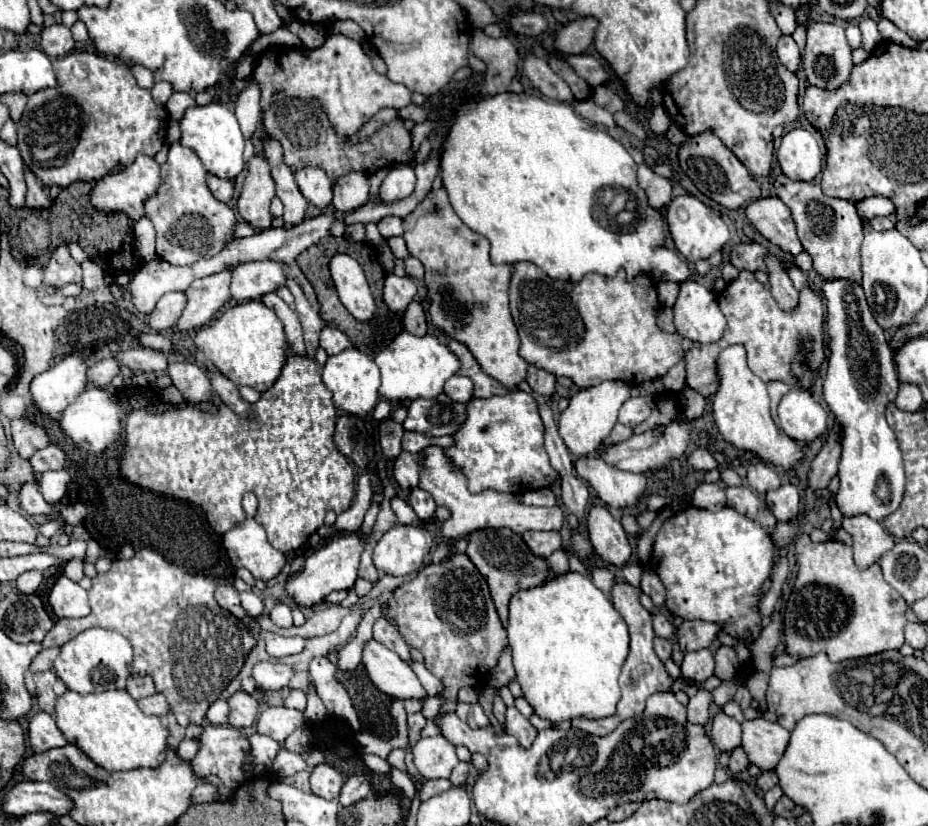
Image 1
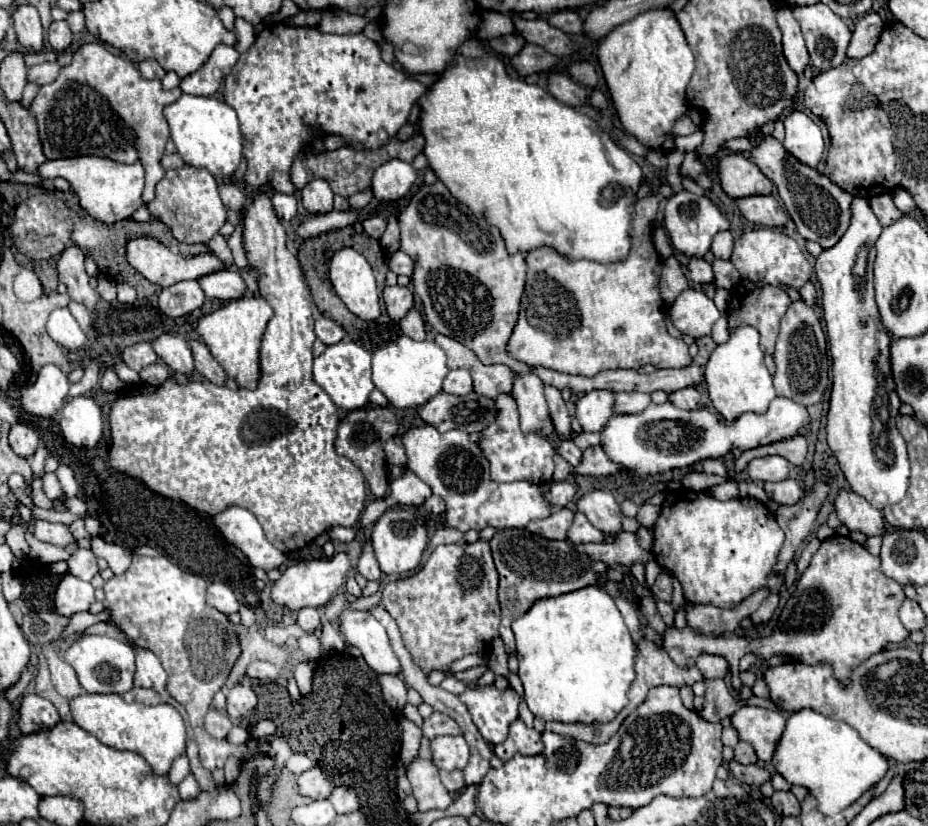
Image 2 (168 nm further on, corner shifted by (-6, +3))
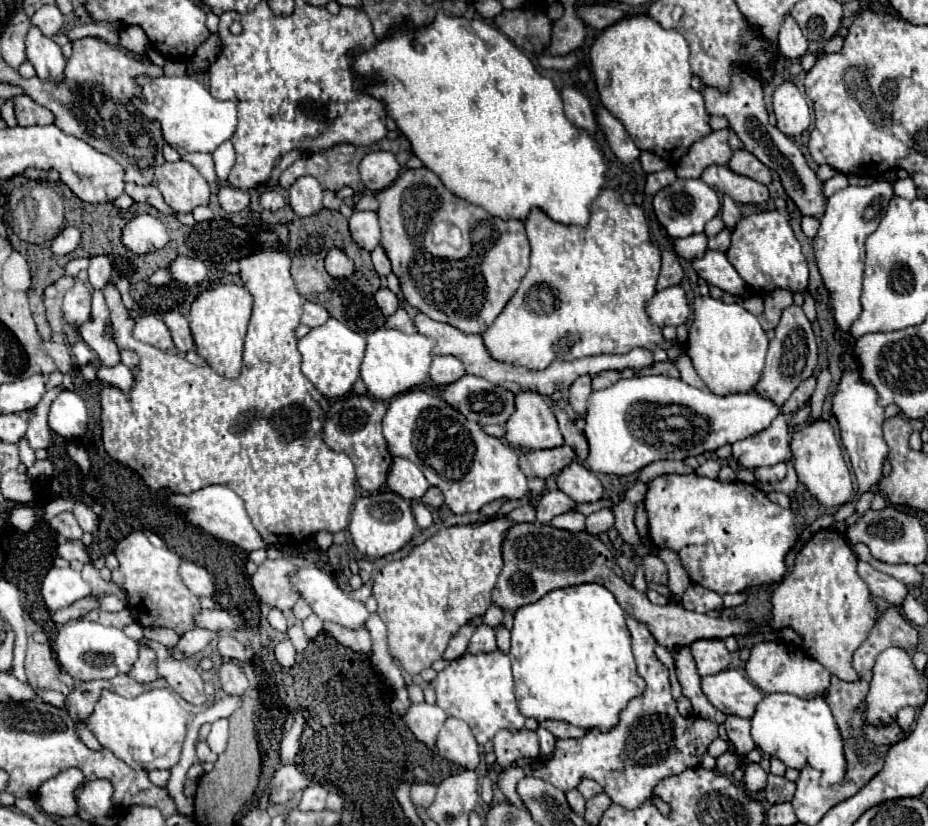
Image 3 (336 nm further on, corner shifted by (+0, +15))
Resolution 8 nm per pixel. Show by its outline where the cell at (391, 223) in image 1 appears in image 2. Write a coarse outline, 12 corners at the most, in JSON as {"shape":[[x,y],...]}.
{"shape":[[382,216],[364,220],[364,234],[378,240],[386,230]]}

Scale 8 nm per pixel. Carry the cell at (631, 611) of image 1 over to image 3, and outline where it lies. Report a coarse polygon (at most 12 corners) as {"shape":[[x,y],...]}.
{"shape":[[558,720],[540,726],[560,740],[580,738],[586,730]]}

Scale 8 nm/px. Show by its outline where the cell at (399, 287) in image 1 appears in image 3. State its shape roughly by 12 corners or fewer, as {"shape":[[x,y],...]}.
{"shape":[[388,288],[374,298],[384,318],[398,310],[398,298]]}

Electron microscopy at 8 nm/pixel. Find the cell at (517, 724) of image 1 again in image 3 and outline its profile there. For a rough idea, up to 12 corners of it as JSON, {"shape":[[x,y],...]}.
{"shape":[[532,730],[494,736],[494,754],[502,770],[524,766],[538,756]]}

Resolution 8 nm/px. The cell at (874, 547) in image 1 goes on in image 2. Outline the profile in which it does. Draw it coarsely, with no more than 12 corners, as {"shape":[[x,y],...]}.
{"shape":[[852,490],[834,500],[838,518],[852,532],[884,536],[880,510]]}

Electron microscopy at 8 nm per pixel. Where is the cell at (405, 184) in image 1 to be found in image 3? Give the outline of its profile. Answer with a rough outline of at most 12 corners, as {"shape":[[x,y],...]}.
{"shape":[[370,152],[358,170],[364,186],[380,192],[398,178],[392,152]]}

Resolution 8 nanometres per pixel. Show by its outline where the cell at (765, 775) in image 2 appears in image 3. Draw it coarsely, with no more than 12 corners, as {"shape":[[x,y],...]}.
{"shape":[[730,752],[716,758],[716,770],[730,776],[738,768]]}

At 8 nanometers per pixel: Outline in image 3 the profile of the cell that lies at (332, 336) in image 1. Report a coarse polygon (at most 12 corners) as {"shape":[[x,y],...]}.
{"shape":[[304,302],[300,322],[308,328],[330,318],[324,306]]}

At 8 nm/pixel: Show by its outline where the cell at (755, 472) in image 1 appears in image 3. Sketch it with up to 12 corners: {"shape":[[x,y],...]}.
{"shape":[[810,400],[764,432],[732,444],[742,468],[786,462],[790,428],[810,420]]}

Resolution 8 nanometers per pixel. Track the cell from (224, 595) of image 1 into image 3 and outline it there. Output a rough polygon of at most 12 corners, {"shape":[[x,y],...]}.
{"shape":[[184,560],[178,574],[192,594],[212,596],[212,576]]}

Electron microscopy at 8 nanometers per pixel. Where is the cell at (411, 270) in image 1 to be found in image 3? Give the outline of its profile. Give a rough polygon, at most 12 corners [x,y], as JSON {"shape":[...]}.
{"shape":[[380,246],[372,250],[372,266],[378,276],[390,274],[390,260]]}

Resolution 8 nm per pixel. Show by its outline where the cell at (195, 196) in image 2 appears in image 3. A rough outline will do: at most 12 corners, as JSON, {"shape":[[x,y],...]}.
{"shape":[[190,162],[156,168],[154,186],[168,206],[192,212],[210,186]]}

